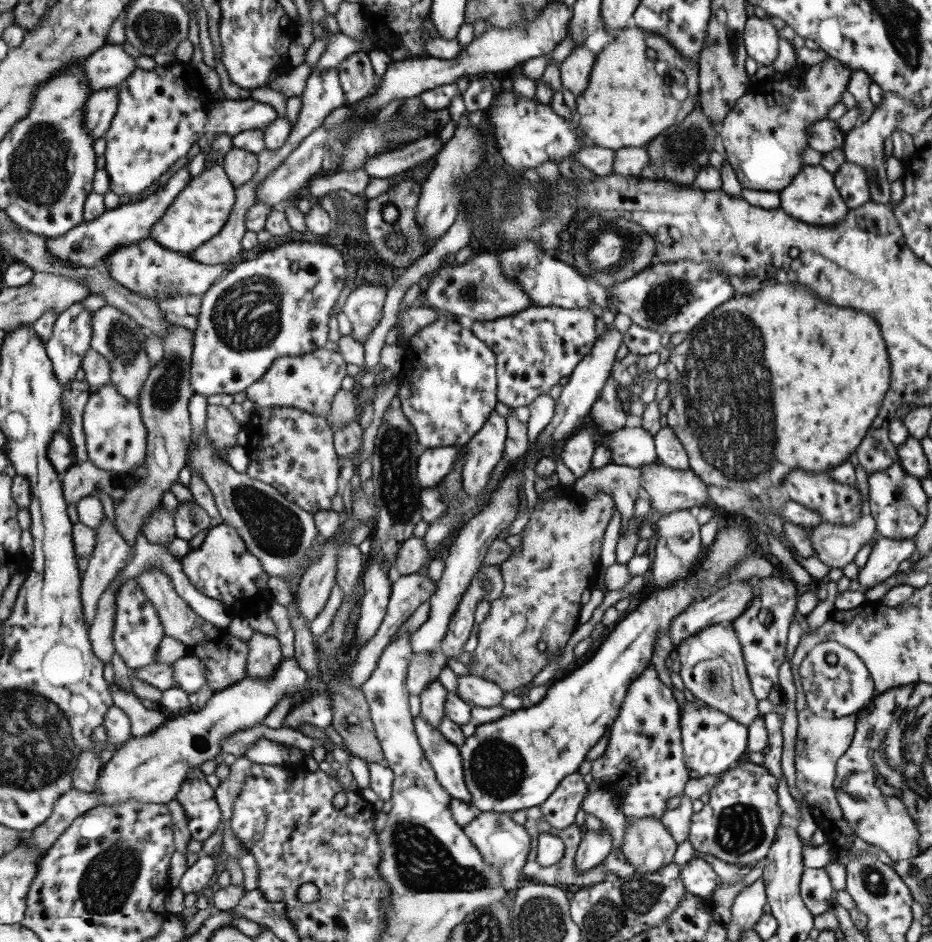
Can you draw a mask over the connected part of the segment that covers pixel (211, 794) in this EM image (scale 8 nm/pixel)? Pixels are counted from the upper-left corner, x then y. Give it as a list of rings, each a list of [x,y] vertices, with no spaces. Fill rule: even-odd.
[[[199,767],[188,772],[181,788],[176,798],[184,809],[191,837],[198,842],[205,842],[213,836],[222,818],[215,789],[207,782],[207,776]]]

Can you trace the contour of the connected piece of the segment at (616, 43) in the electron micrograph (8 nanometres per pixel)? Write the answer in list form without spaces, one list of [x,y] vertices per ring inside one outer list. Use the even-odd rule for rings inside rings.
[[[625,26],[615,33],[613,40],[607,42],[598,53],[589,86],[576,100],[576,117],[592,144],[612,151],[618,148],[643,147],[651,143],[653,137],[667,131],[667,128],[679,125],[695,109],[698,66],[679,54],[665,37],[637,26]],[[655,59],[667,62],[669,67],[685,75],[687,98],[683,102],[674,101],[672,93],[666,88],[668,83],[659,81],[657,75],[653,74],[651,66]]]

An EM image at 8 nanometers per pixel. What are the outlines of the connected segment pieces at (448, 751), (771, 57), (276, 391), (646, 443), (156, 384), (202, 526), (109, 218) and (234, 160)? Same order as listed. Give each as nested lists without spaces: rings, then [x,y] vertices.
[[[420,714],[415,718],[416,731],[425,756],[432,761],[440,783],[453,798],[471,803],[472,794],[466,785],[460,747],[445,738],[441,729]]]
[[[764,16],[748,17],[742,32],[746,57],[763,67],[771,65],[777,57],[777,34],[775,27]]]
[[[327,348],[303,356],[282,356],[264,378],[253,382],[245,390],[245,398],[253,402],[254,409],[271,406],[295,407],[327,419],[332,414],[332,402],[341,390],[341,382],[348,375],[347,363],[341,353]]]
[[[623,426],[613,432],[601,432],[597,445],[608,442],[614,453],[610,456],[610,462],[613,464],[640,467],[642,464],[659,463],[652,434],[643,428]]]
[[[173,325],[164,342],[164,351],[161,362],[151,369],[138,402],[144,423],[148,428],[148,460],[145,464],[148,477],[142,483],[133,488],[130,487],[125,498],[115,505],[117,529],[133,550],[125,566],[129,566],[135,559],[137,540],[145,521],[150,518],[152,510],[158,508],[163,500],[163,494],[179,480],[179,472],[188,466],[190,444],[194,438],[190,408],[192,397],[197,393],[191,382],[194,355],[193,332],[185,326]]]
[[[194,500],[179,502],[175,517],[177,537],[185,541],[193,540],[197,534],[208,530],[213,520]]]
[[[188,163],[176,171],[156,193],[133,204],[125,204],[114,210],[107,210],[99,218],[95,218],[73,228],[60,237],[49,238],[48,249],[56,259],[63,259],[68,265],[95,268],[103,265],[104,256],[110,255],[118,246],[136,243],[152,236],[152,228],[156,222],[168,212],[169,206],[181,195],[192,181]]]
[[[233,146],[221,159],[235,188],[247,184],[260,167],[258,153]]]

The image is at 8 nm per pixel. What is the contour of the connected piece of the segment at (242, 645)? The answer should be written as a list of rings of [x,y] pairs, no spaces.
[[[151,567],[151,569],[143,571],[143,574],[135,580],[139,582],[139,586],[153,602],[153,606],[161,617],[166,636],[172,636],[183,642],[187,646],[189,654],[198,656],[205,663],[209,687],[213,694],[225,691],[247,678],[249,672],[248,641],[233,636],[233,633],[229,632],[226,627],[218,627],[197,615],[191,606],[181,598],[182,596],[176,591],[173,581],[169,575],[163,573],[161,567]]]

